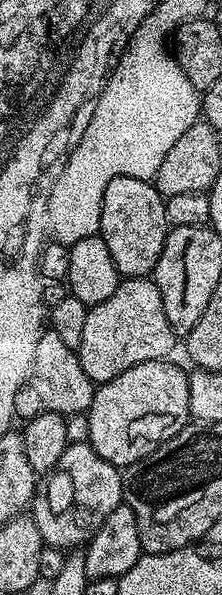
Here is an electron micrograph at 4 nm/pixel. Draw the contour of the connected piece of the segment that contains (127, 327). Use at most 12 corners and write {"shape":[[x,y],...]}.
{"shape":[[123,277],[89,307],[78,359],[96,384],[169,359],[160,288]]}

